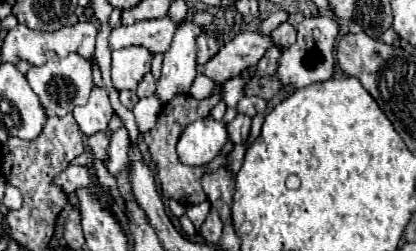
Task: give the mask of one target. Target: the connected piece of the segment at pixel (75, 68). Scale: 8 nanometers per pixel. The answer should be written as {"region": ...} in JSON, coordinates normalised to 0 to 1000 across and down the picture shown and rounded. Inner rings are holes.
{"region":[[[111,203],[111,251],[96,267],[72,267],[63,291],[63,323],[77,347],[77,363],[91,378],[96,418],[106,426],[111,458],[154,466],[173,450],[178,426],[207,418],[207,394],[221,355],[221,291],[216,291],[216,243],[168,211],[163,227],[139,227],[130,203]]]}

